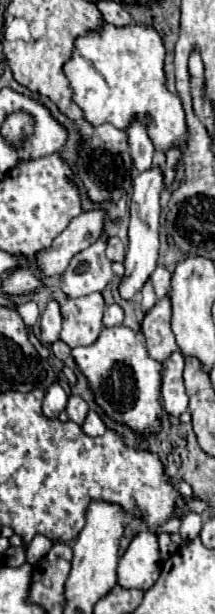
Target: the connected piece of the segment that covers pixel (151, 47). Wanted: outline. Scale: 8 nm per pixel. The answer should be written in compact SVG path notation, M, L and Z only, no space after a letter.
M103 21L99 31L89 31L87 35L75 39L75 51L71 59L65 63L63 71L73 89L73 101L79 105L79 109L83 111L83 117L91 125L111 123L117 129L127 129L133 121L139 121L139 123L145 123L155 149L167 151L169 147L177 145L183 151L187 145L185 113L183 113L179 95L169 93L165 87L163 61L165 61L165 45L163 45L161 35L153 27L141 25L141 23L131 23L127 27L115 27Z

